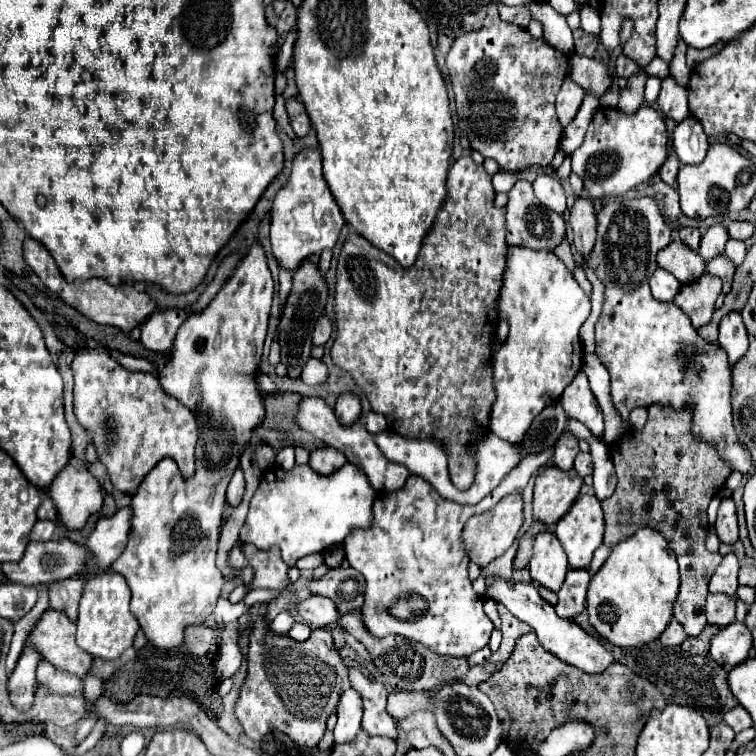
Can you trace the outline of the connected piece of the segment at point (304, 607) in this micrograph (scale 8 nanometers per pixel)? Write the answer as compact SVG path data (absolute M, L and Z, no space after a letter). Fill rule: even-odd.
M312 595L308 599L298 599L294 603L296 613L312 627L312 629L320 629L326 627L334 621L338 621L338 609L336 605L332 605L332 601L328 601L326 597L318 597Z

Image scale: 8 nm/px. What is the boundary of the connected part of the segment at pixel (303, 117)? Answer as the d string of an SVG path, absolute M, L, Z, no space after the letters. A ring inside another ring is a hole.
M288 99L286 101L286 111L288 111L290 125L292 125L294 133L298 137L306 137L308 131L310 131L310 119L308 119L308 113L306 113L304 105L298 99Z

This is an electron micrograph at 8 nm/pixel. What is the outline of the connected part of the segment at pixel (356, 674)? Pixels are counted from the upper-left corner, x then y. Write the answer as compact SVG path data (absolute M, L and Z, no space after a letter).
M350 669L350 685L362 695L364 701L364 719L362 729L368 735L382 735L390 739L398 739L396 721L386 713L386 697L388 691L380 681L370 681L358 669Z

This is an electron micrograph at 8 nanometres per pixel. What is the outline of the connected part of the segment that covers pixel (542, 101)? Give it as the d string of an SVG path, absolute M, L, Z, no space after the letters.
M490 3L480 33L460 35L446 57L446 67L450 71L450 81L456 97L458 127L468 137L474 151L482 153L484 157L496 159L500 171L508 173L524 171L532 165L546 167L552 161L562 135L554 101L562 81L568 75L568 57L564 53L560 53L558 49L554 51L554 47L546 39L534 39L526 29L504 23L498 17L498 7Z

